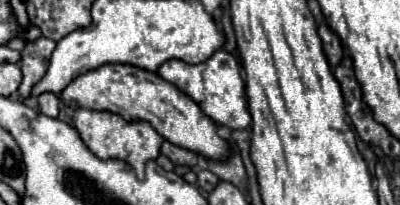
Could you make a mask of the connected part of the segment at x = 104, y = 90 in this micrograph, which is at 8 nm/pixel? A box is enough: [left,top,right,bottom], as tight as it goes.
[59,64,231,160]

